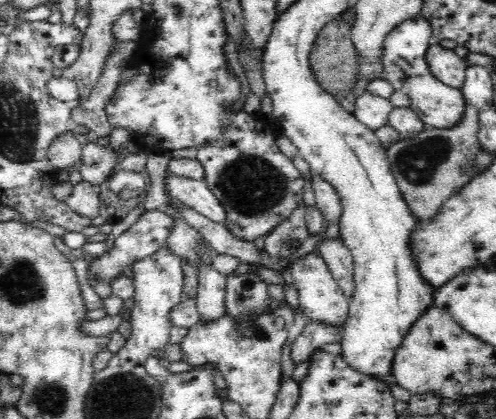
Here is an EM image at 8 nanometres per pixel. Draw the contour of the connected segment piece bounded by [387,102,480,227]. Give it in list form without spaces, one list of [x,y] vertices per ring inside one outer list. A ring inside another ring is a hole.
[[[466,102],[465,108],[462,120],[454,128],[426,128],[416,136],[401,138],[387,148],[390,170],[404,195],[404,201],[408,203],[410,214],[416,219],[415,227],[418,224],[429,223],[446,199],[478,175],[473,172],[469,174],[469,166],[473,165],[473,158],[480,150],[480,116],[472,104]]]

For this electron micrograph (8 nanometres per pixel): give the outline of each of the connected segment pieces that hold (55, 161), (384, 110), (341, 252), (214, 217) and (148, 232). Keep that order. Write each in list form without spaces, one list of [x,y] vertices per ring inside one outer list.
[[[70,131],[53,139],[47,150],[53,168],[58,171],[64,170],[72,166],[74,162],[80,161],[84,143],[82,137]]]
[[[365,91],[356,99],[353,116],[361,124],[376,132],[378,128],[387,125],[388,116],[392,110],[394,110],[394,105],[390,99],[375,96]]]
[[[340,236],[328,238],[317,246],[317,251],[320,253],[319,256],[322,256],[322,259],[326,262],[326,265],[328,265],[334,280],[342,289],[344,295],[350,299],[355,289],[353,277],[354,260],[346,243]]]
[[[166,172],[163,178],[165,191],[212,222],[226,224],[226,209],[208,188],[206,181],[187,179]]]
[[[163,208],[144,211],[130,228],[115,239],[112,249],[88,266],[88,276],[92,275],[109,283],[115,276],[121,275],[126,266],[132,266],[136,260],[152,256],[166,244],[172,226],[174,226],[174,217],[168,215]]]

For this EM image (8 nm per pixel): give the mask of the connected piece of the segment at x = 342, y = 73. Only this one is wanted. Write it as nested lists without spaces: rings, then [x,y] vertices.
[[[340,17],[327,23],[318,33],[309,62],[314,78],[326,92],[335,96],[337,92],[352,89],[358,81],[360,59],[358,59],[354,42],[351,40],[351,26]]]

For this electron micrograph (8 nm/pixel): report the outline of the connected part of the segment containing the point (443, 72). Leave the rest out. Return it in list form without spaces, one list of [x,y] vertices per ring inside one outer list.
[[[433,41],[428,48],[426,61],[430,72],[441,80],[442,84],[452,88],[462,88],[465,81],[466,56],[468,50],[457,46],[454,50],[448,50]]]

